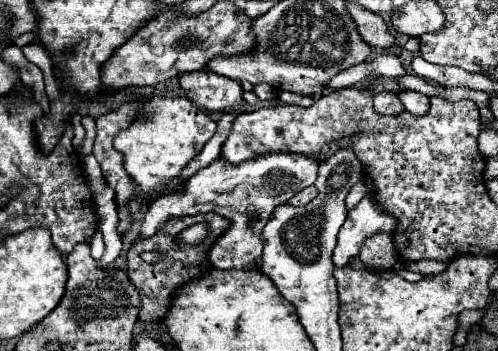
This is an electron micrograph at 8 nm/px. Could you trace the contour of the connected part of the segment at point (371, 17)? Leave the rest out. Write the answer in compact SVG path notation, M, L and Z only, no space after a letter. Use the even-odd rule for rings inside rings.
M347 2L347 10L349 14L353 16L357 28L359 28L359 34L363 36L363 40L371 46L377 46L377 48L389 48L393 46L395 38L389 34L387 30L387 24L383 22L383 18L355 2Z

